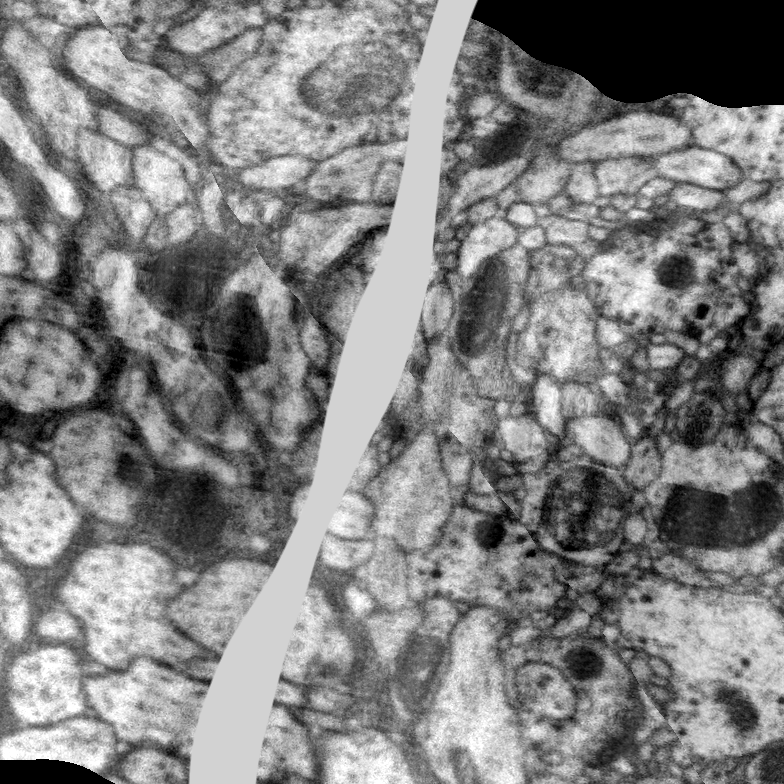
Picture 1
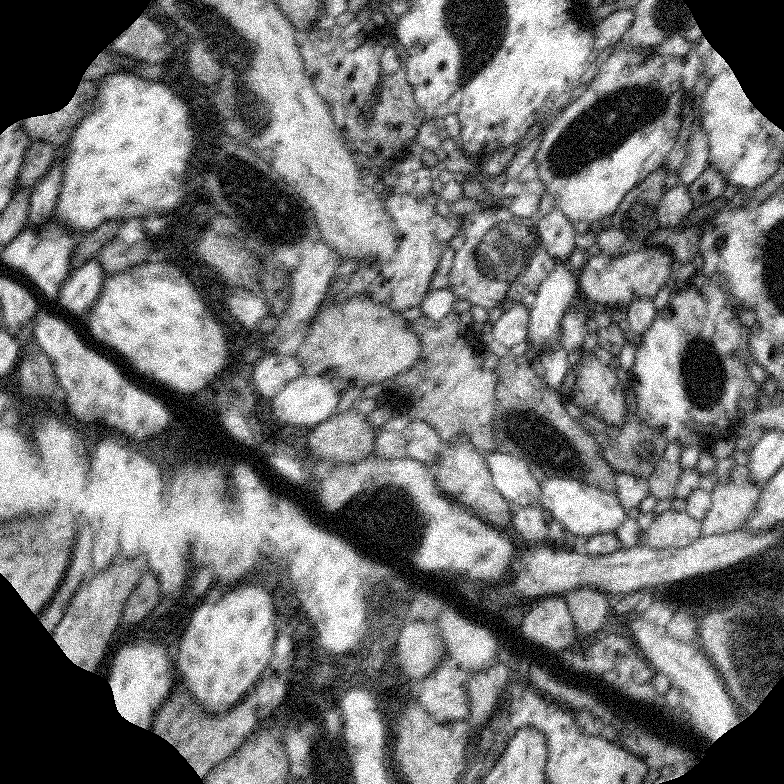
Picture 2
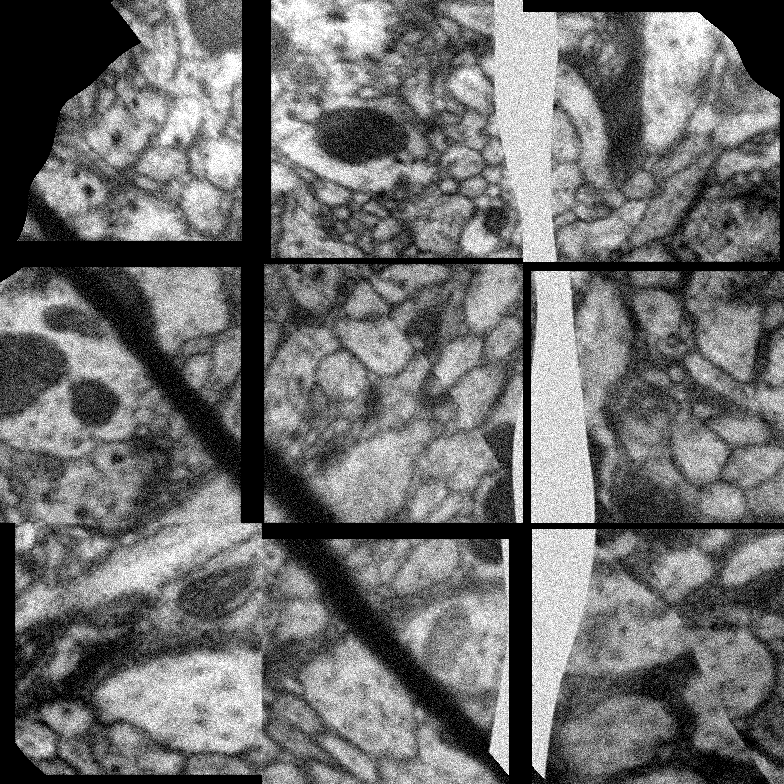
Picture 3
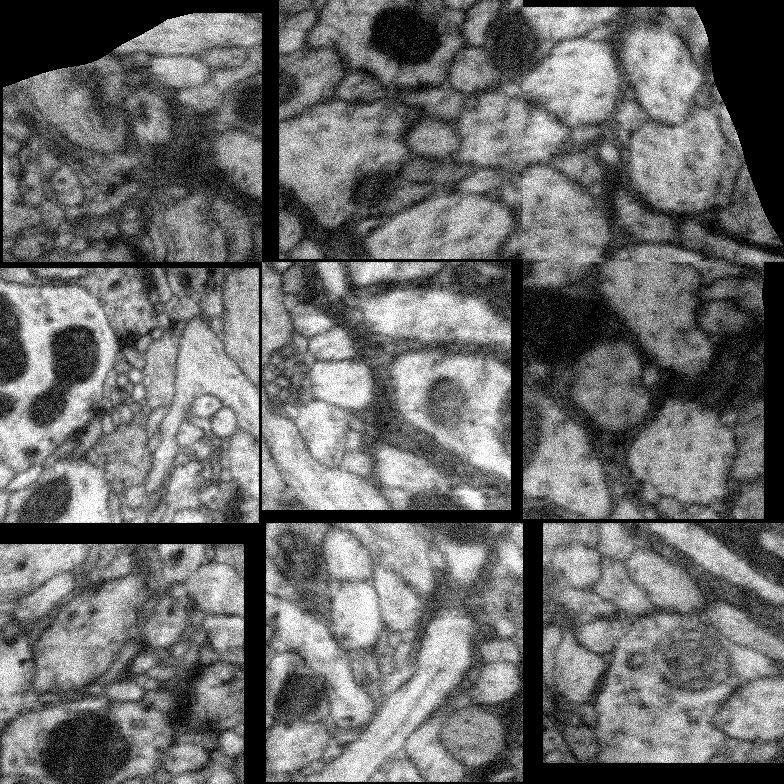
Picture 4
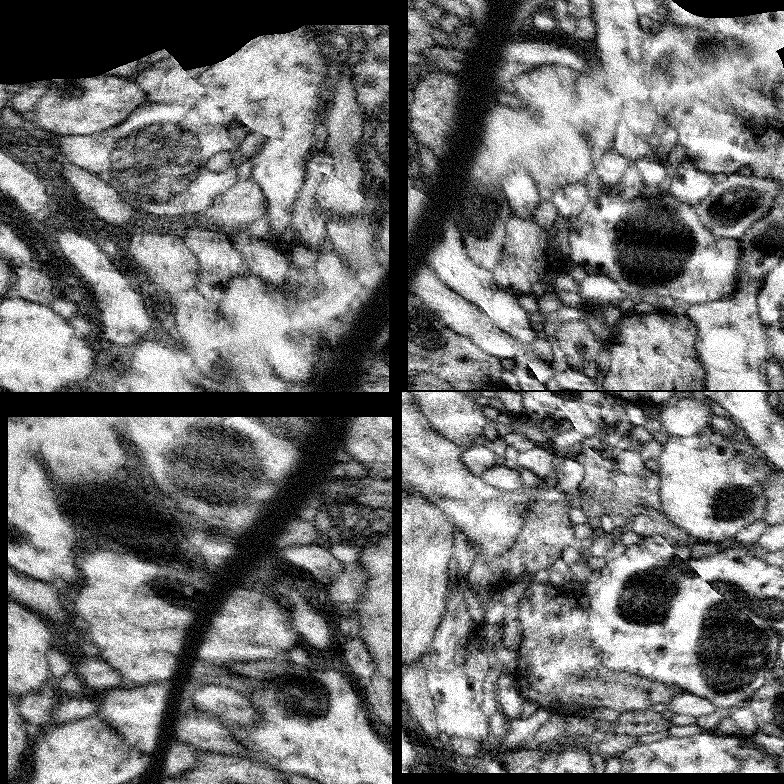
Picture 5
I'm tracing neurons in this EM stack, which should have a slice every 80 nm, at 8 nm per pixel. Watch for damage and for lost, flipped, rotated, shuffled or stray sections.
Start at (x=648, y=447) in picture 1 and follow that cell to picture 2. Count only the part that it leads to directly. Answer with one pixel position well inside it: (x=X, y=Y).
(x=555, y=234)

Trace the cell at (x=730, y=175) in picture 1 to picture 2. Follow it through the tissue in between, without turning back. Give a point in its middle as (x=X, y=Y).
(x=783, y=496)

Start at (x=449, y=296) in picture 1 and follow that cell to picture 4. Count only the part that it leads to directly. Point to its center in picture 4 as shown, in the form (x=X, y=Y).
(x=348, y=563)

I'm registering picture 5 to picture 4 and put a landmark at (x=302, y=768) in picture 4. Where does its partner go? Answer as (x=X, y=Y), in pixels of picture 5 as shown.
(x=513, y=102)

